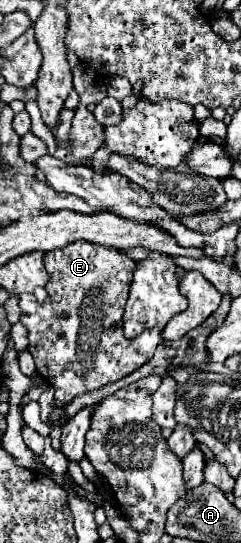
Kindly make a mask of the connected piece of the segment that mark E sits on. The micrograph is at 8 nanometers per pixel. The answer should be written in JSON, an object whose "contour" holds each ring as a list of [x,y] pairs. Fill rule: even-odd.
{"contour":[[[73,241],[73,245],[45,253],[45,269],[51,275],[51,281],[45,287],[49,293],[47,301],[43,305],[37,305],[33,295],[19,297],[23,311],[21,323],[29,331],[29,351],[35,357],[37,373],[45,377],[45,381],[55,389],[55,407],[65,407],[77,395],[89,393],[91,389],[103,387],[105,383],[113,383],[133,373],[153,357],[155,347],[163,341],[157,327],[145,330],[133,341],[127,341],[123,335],[121,317],[135,265],[137,261],[129,259],[121,249],[105,249],[103,245],[93,245],[91,241]]]}

